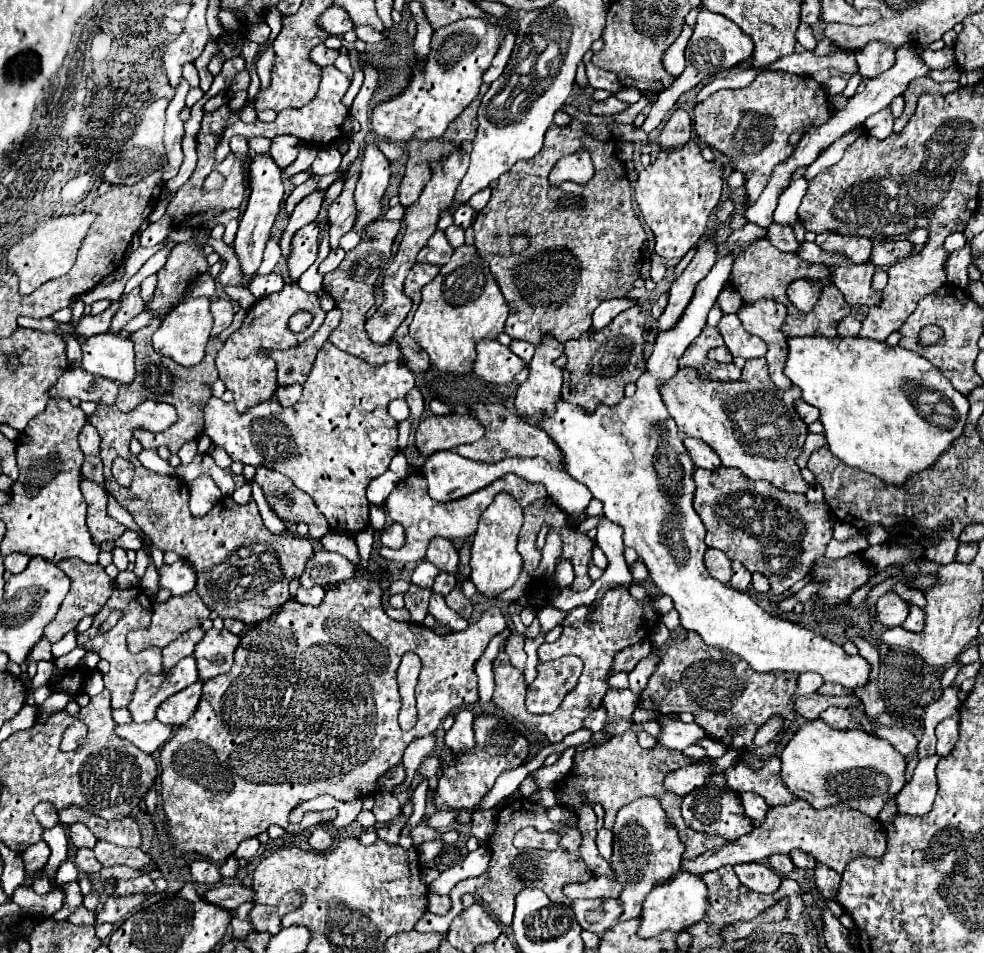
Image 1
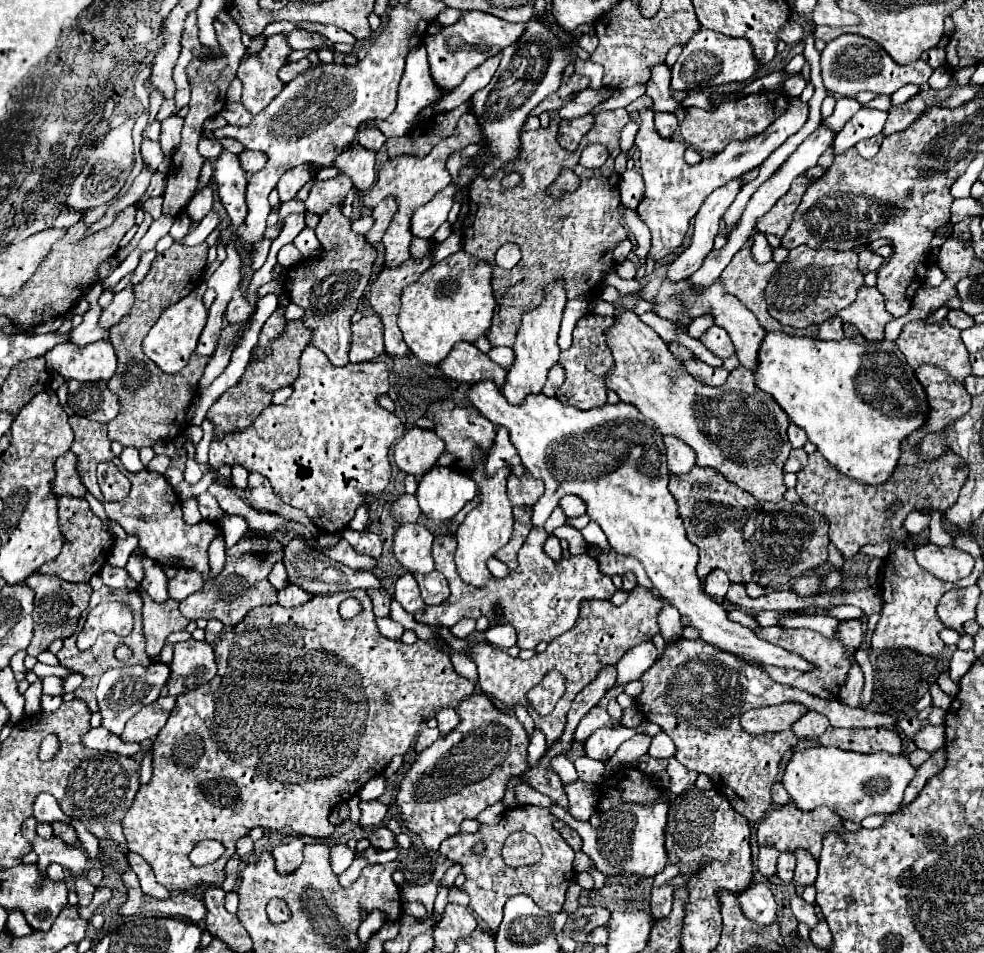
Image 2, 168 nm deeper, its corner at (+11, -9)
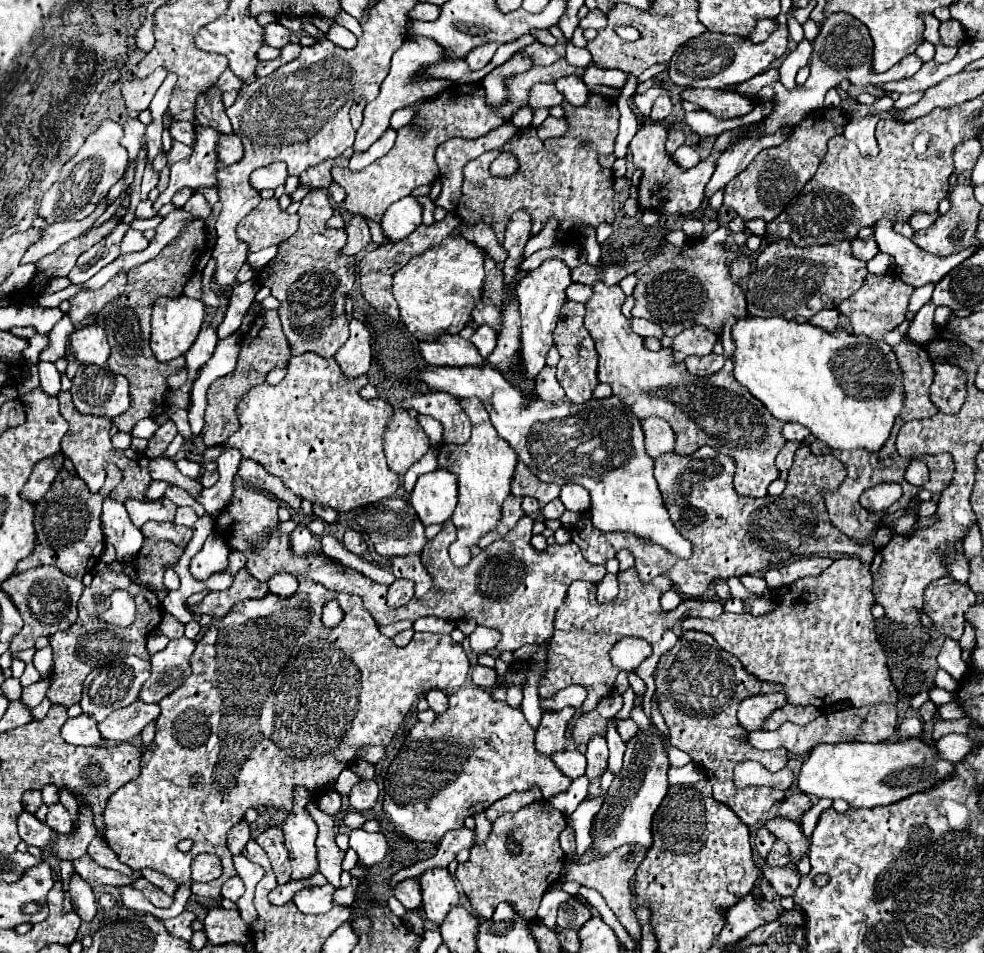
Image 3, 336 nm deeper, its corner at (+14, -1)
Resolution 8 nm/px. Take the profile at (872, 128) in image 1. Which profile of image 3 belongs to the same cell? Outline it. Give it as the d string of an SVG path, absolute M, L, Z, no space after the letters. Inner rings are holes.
M878 116L852 118L844 130L844 136L852 140L862 156L878 156L878 144L874 138L874 128L878 124Z

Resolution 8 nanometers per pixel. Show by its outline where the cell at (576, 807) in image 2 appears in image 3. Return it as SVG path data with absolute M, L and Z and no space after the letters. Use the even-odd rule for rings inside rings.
M464 686L450 696L448 710L438 714L432 724L416 722L406 740L388 766L384 778L384 804L382 810L396 826L398 832L418 842L438 842L446 832L464 826L466 816L484 812L496 800L512 794L526 792L538 786L542 796L548 800L572 784L568 776L562 776L548 756L542 756L534 748L534 728L526 722L518 708L506 702L494 702L492 696L478 686Z

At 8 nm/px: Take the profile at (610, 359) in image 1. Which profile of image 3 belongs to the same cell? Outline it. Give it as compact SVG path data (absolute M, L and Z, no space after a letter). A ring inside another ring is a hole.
M566 302L560 310L558 324L554 328L554 346L560 352L560 362L558 362L558 382L566 390L566 398L574 404L584 404L592 398L592 390L598 384L596 378L596 366L598 366L598 354L594 348L594 342L584 328L584 304L580 302Z

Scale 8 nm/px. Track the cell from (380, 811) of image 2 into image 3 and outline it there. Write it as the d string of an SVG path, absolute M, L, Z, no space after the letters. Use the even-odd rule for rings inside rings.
M366 780L358 782L356 786L352 786L352 790L348 794L350 806L354 810L358 810L358 812L372 808L376 804L376 798L378 798L378 786L376 786L374 780L370 780L370 782L366 782Z

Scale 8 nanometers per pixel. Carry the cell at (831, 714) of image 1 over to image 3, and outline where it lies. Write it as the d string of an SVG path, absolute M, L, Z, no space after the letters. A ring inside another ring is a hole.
M786 704L786 706L778 708L772 716L766 718L766 722L762 724L762 730L778 730L780 724L784 724L784 722L792 722L792 724L804 726L804 724L812 722L818 716L820 716L820 710L818 708L810 708L810 706L790 706L790 704Z

